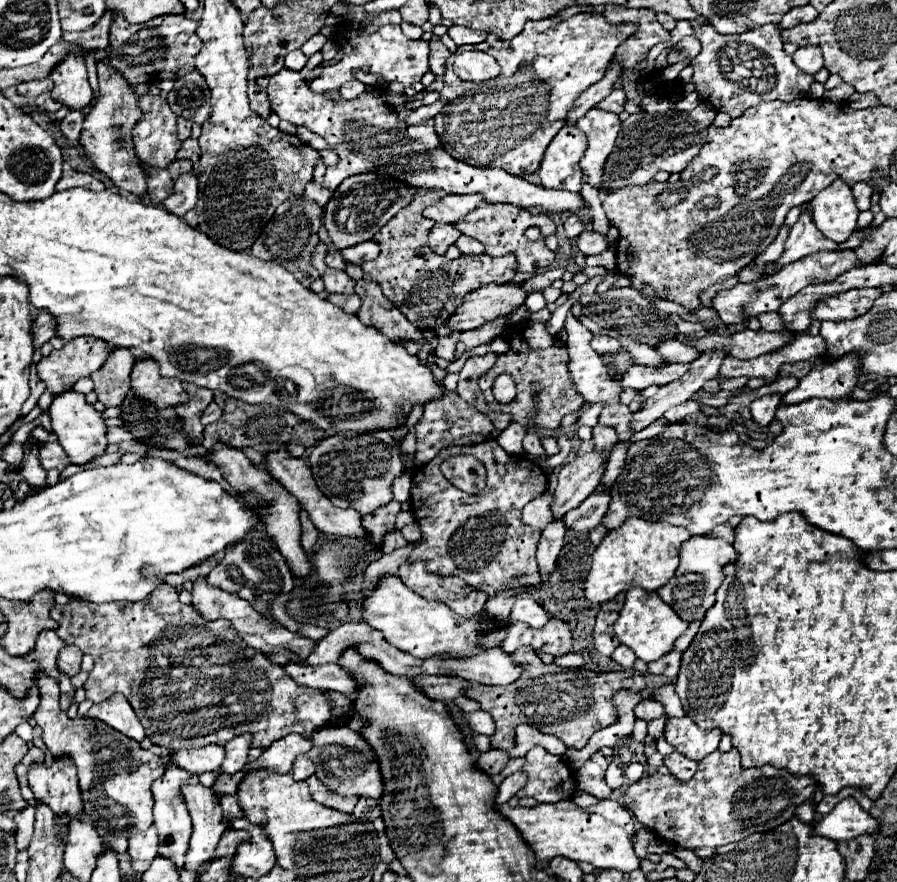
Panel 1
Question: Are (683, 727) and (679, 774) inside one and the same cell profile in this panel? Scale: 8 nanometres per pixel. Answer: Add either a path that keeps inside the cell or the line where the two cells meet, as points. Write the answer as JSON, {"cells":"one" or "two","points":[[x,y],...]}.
{"cells":"two","points":[[676,751],[679,752],[681,755],[687,756],[690,760],[695,760],[698,763]]}

